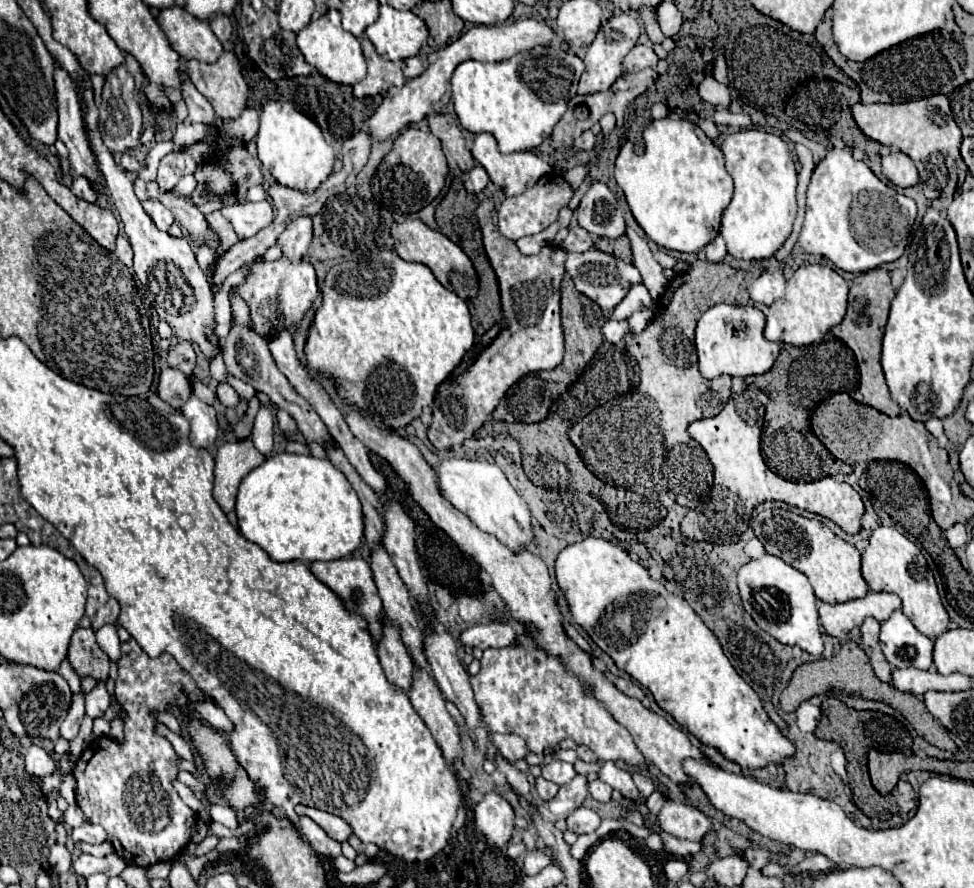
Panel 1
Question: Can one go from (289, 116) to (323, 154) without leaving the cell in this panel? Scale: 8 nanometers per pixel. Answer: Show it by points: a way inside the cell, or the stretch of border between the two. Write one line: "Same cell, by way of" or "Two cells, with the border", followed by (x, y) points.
Same cell, by way of (301, 138)

